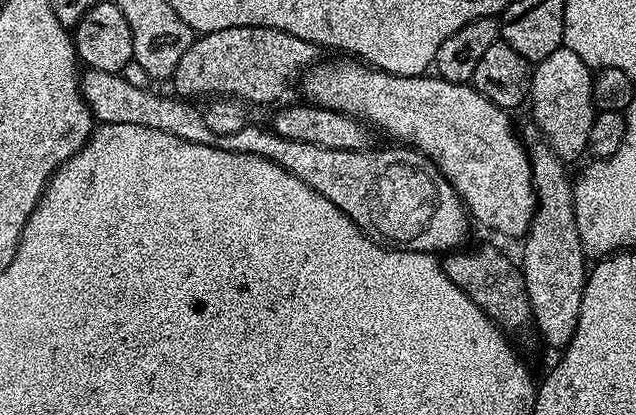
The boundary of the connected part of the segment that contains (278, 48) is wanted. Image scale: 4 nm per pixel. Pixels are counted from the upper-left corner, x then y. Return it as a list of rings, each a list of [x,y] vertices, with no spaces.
[[[244,25],[243,27],[227,27],[223,31],[202,33],[193,40],[191,47],[187,47],[183,59],[179,59],[179,67],[175,67],[171,78],[174,89],[172,92],[181,99],[197,99],[195,97],[213,99],[220,95],[222,98],[238,98],[254,106],[255,104],[265,105],[268,101],[280,102],[282,100],[280,97],[288,91],[289,84],[293,80],[294,84],[305,70],[318,60],[317,53],[319,53],[318,46],[312,45],[309,41],[267,27]]]

